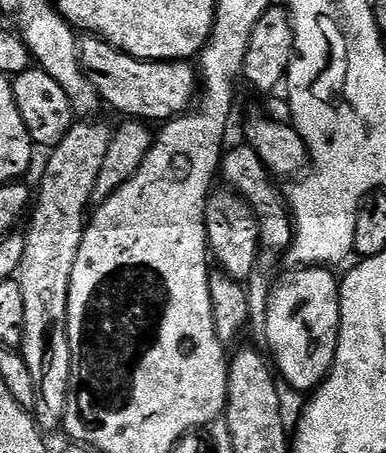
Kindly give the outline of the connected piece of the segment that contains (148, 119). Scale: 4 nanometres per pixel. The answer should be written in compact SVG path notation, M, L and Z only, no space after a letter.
M85 36L80 39L81 47L81 67L86 76L95 84L99 92L102 103L119 113L125 114L126 119L140 120L146 124L164 124L174 118L181 117L190 109L189 106L198 101L199 98L199 74L193 70L188 61L179 62L149 62L146 58L133 58L130 54L125 54L122 50L117 50L110 42L104 42L102 38L96 36Z

